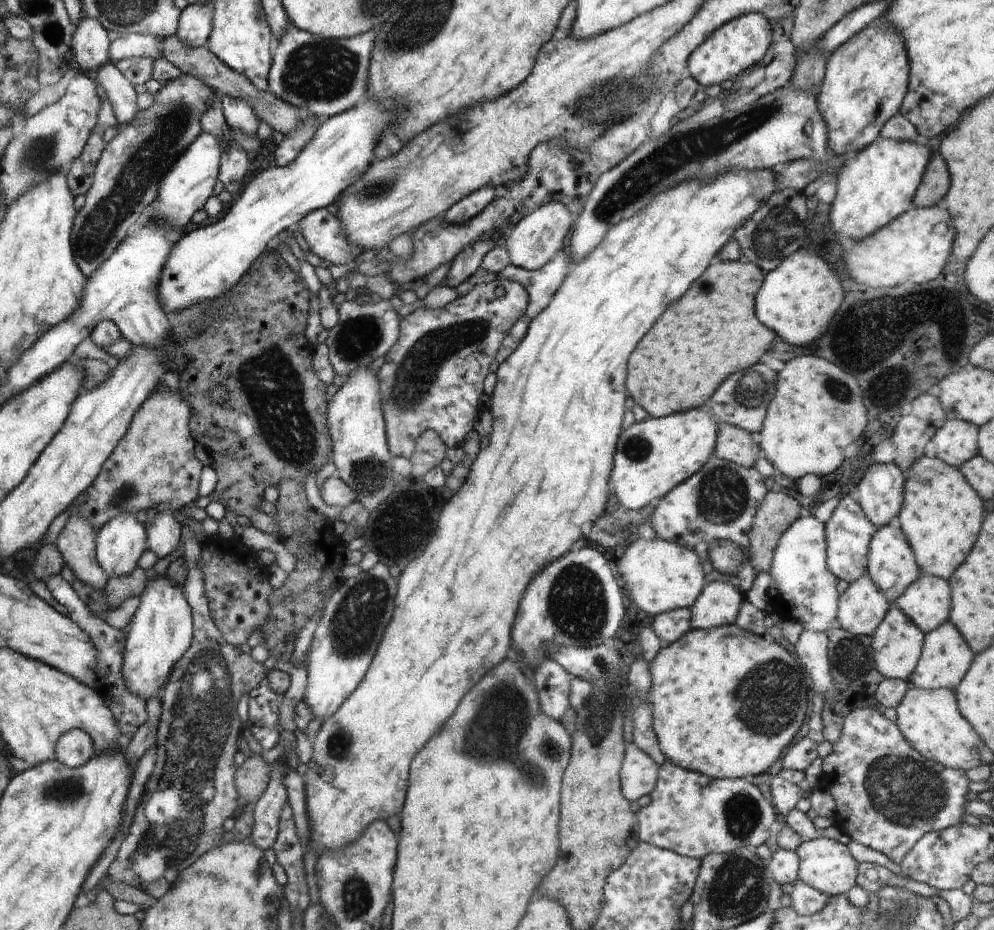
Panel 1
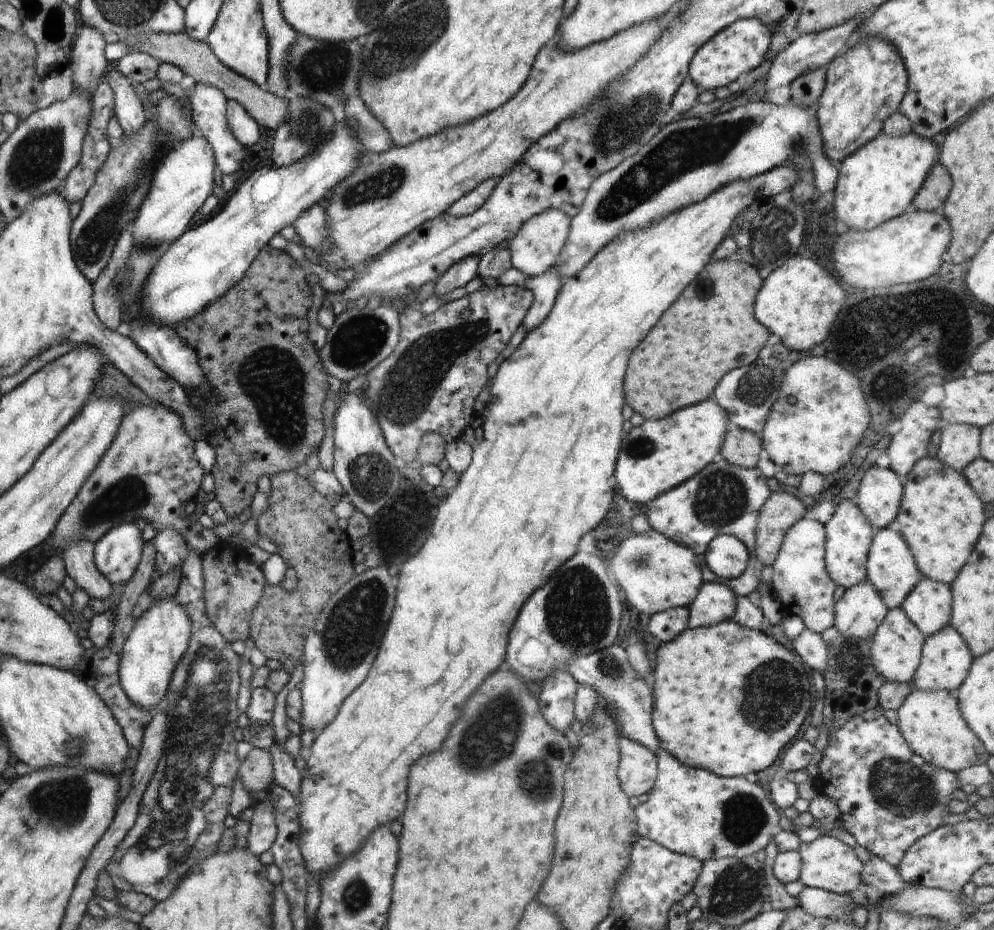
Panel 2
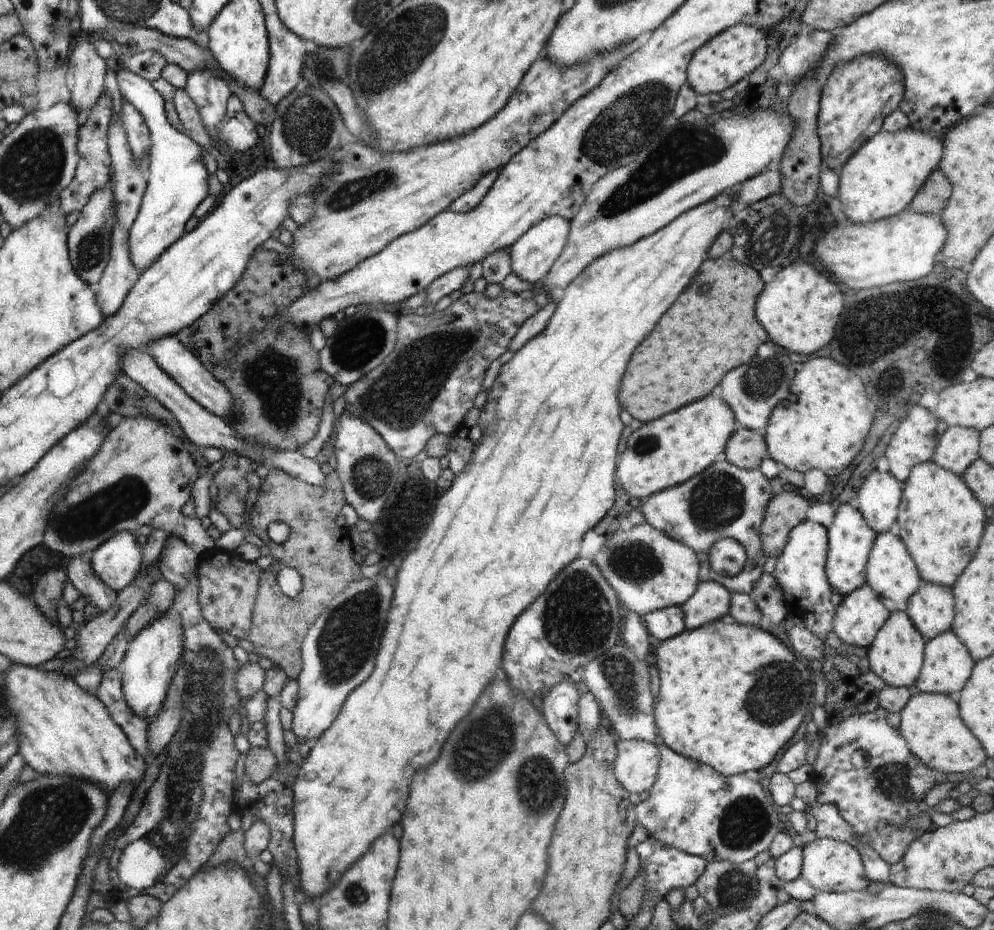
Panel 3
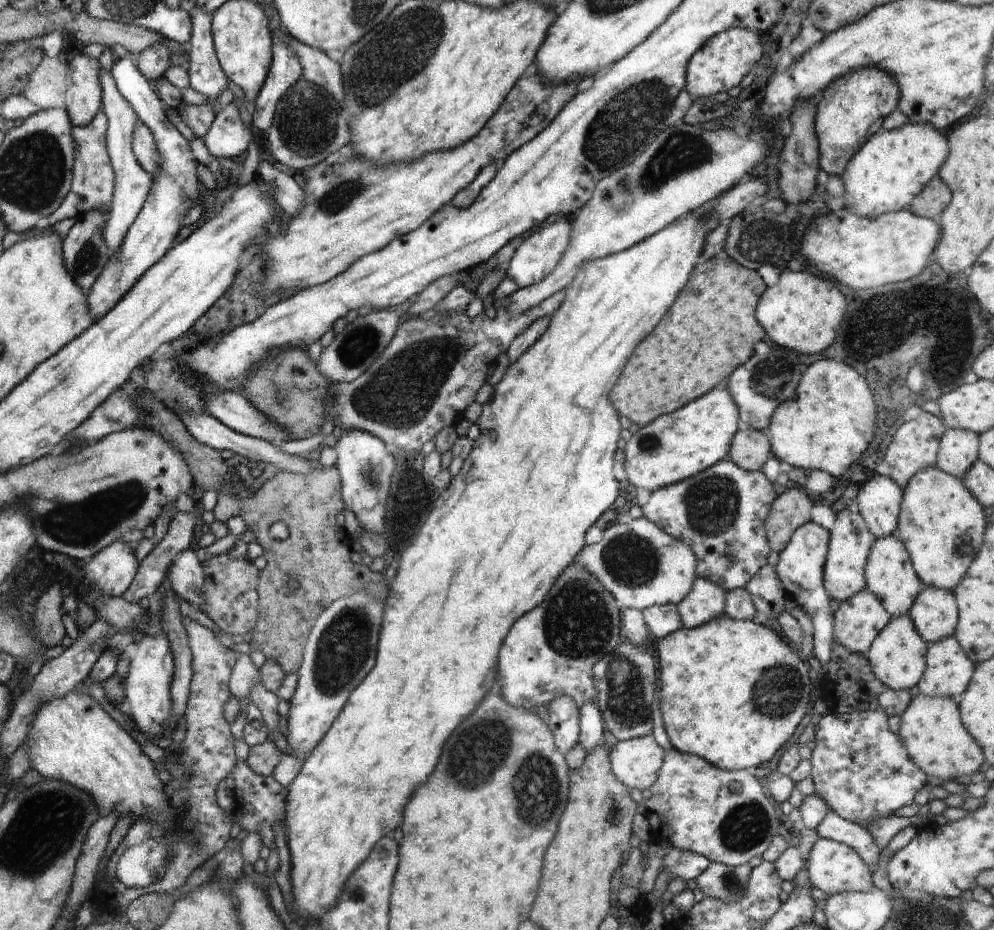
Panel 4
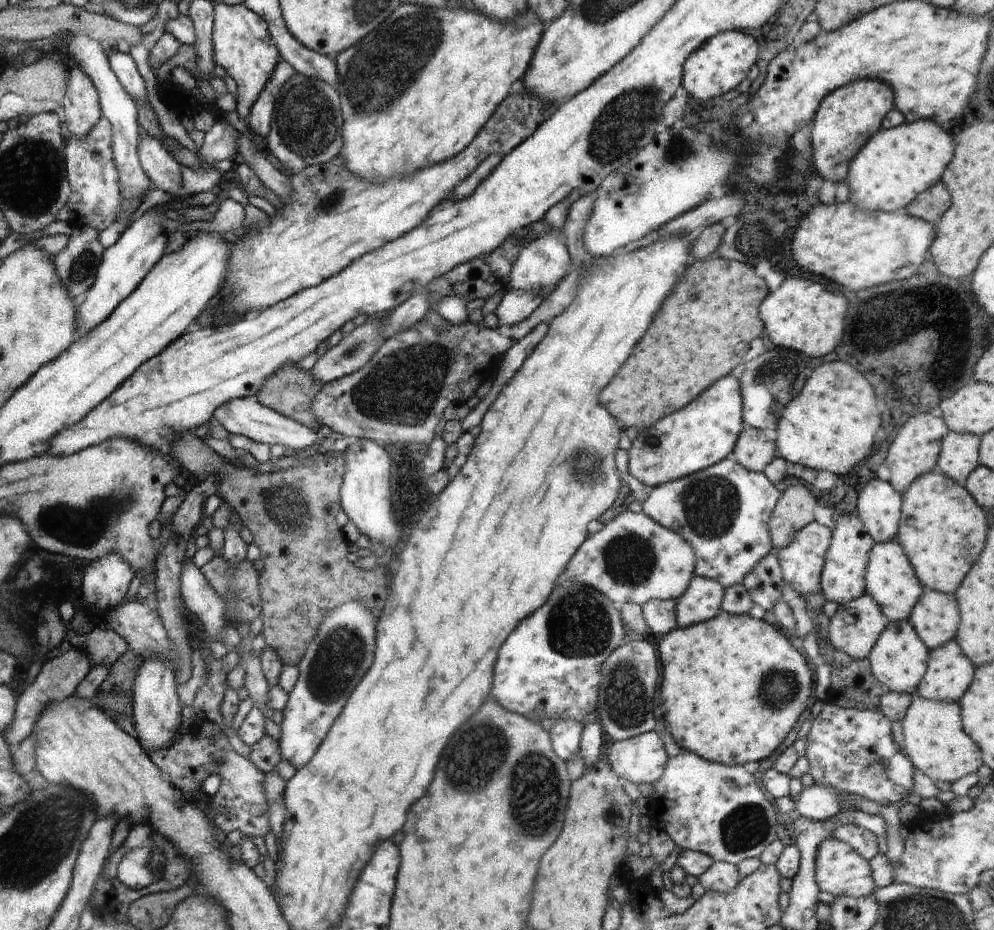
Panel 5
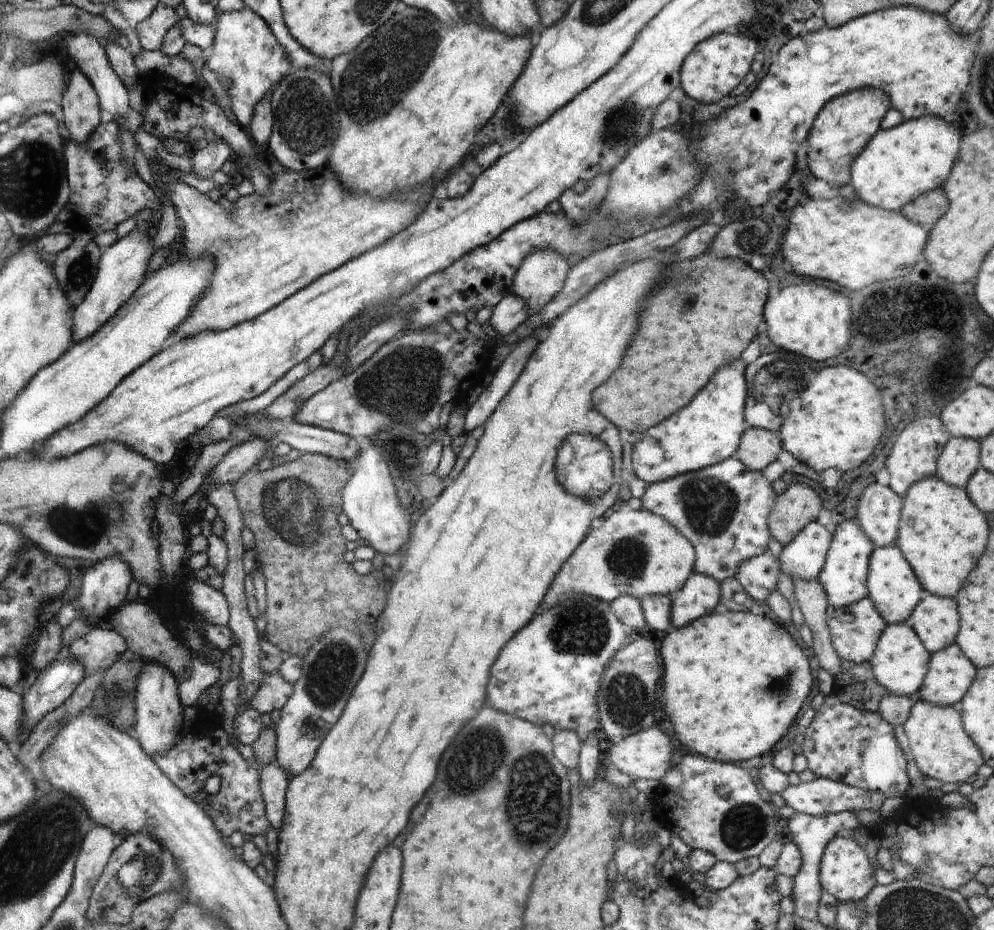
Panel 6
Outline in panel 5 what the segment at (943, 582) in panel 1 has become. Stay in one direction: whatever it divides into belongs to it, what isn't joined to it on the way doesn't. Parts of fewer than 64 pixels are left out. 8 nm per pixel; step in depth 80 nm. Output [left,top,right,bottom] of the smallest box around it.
[909,588,960,649]

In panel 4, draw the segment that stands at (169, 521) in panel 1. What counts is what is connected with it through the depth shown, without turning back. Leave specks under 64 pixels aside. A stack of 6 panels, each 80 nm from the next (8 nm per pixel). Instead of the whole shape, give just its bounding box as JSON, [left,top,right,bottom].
[168,549,205,607]

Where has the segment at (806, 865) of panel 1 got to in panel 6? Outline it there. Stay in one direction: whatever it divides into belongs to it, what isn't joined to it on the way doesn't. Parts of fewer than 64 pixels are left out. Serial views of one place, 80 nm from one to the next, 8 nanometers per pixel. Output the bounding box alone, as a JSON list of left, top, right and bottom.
[819,833,876,903]

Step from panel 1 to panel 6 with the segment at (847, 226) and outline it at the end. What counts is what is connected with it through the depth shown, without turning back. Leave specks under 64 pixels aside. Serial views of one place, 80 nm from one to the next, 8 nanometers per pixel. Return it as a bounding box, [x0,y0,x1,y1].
[850,116,962,211]

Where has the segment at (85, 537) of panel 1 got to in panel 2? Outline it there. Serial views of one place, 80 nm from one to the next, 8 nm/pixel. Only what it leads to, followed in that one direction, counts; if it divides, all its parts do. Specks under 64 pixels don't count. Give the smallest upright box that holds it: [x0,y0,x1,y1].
[60,542,114,600]

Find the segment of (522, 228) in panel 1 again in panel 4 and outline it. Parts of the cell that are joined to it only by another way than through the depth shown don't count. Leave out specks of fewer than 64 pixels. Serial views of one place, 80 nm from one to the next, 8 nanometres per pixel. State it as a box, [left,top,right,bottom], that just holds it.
[505,218,571,288]

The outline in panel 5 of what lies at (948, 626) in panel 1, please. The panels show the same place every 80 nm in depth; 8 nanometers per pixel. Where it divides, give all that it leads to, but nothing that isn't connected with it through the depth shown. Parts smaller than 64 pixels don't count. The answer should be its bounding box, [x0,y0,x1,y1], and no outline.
[917,639,975,703]

